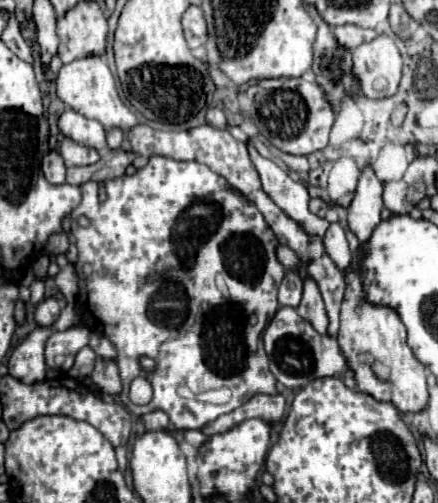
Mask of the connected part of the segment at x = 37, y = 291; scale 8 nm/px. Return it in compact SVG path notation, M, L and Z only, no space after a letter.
M35 280L29 288L31 288L31 300L29 300L29 302L31 302L33 306L37 306L37 304L44 299L45 284L43 284L41 280Z

